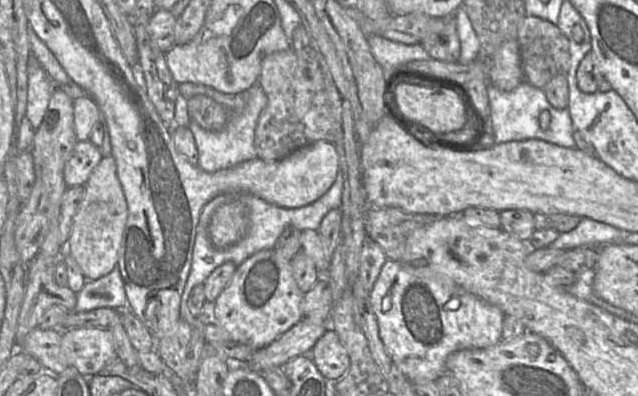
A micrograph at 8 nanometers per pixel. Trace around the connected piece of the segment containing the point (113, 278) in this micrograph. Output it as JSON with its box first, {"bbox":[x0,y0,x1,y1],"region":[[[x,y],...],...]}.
{"bbox":[75,266,129,312],"region":[[[118,266],[94,281],[86,281],[76,294],[75,312],[87,312],[97,308],[129,310],[123,279]]]}

